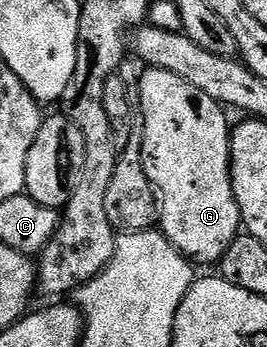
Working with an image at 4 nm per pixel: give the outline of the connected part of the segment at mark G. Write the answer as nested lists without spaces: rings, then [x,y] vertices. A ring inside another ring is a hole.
[[[146,67],[140,73],[139,87],[139,120],[145,123],[145,133],[139,136],[143,146],[143,170],[147,170],[147,178],[157,193],[159,231],[190,261],[216,265],[243,228],[239,202],[235,202],[235,190],[231,186],[231,123],[225,117],[226,109],[215,98],[203,94],[203,90],[191,86],[191,82],[183,82],[179,74],[171,74],[171,70]]]

